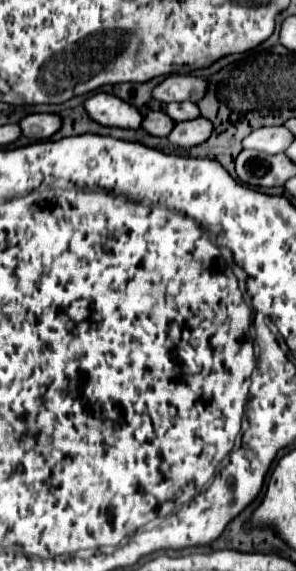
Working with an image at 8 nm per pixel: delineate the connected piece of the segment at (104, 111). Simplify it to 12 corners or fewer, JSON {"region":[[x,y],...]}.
{"region":[[109,93],[85,101],[101,125],[137,129],[143,115],[137,107]]}

